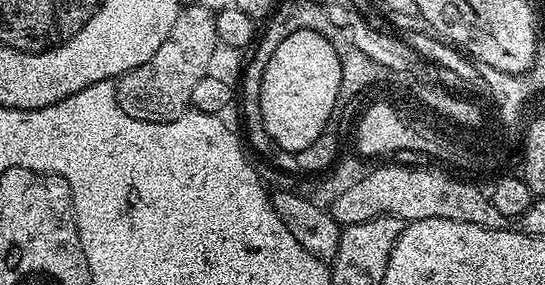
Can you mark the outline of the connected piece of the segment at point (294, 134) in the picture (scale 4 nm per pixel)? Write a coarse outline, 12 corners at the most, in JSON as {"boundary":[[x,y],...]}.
{"boundary":[[314,30],[270,54],[260,108],[284,151],[306,151],[338,112],[342,62]]}

